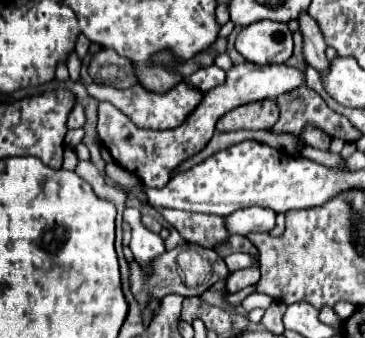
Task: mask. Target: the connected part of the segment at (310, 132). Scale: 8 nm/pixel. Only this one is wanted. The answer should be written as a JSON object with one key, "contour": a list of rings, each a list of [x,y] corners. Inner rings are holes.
{"contour":[[[304,127],[304,131],[300,133],[300,139],[322,151],[326,151],[326,143],[330,143],[330,137],[324,135],[324,131],[318,127]]]}

